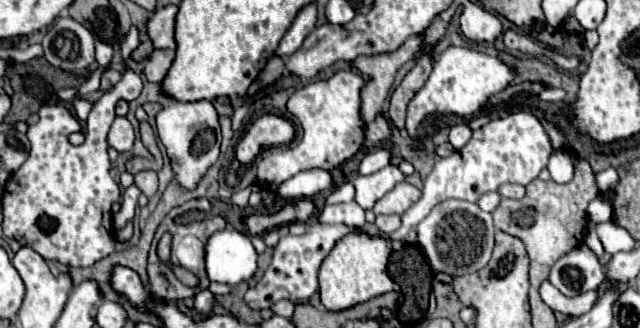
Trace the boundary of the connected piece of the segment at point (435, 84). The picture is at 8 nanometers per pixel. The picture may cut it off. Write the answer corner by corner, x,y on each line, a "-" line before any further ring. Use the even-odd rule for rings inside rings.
449,46
437,62
433,62
433,72
427,78
425,86
415,94
411,104
407,106
405,127
411,142
419,146
419,124
429,114
457,114
463,118
471,118
481,110
485,100
491,94
501,92
507,82
513,80
513,70
507,68
493,56
487,56
477,50

